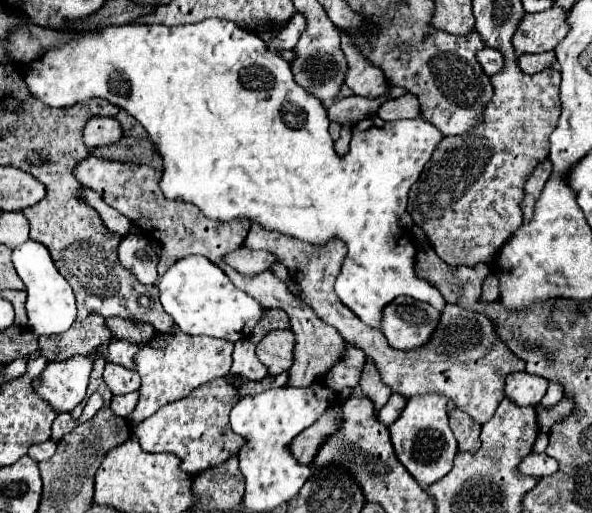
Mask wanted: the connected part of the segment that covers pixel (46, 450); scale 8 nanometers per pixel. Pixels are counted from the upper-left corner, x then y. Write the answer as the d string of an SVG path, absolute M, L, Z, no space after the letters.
M49 439L49 441L41 443L41 445L33 445L33 447L29 449L29 457L31 457L31 459L35 459L37 463L47 461L47 459L51 459L51 457L53 457L55 447L57 447L57 443L55 443L53 439Z

